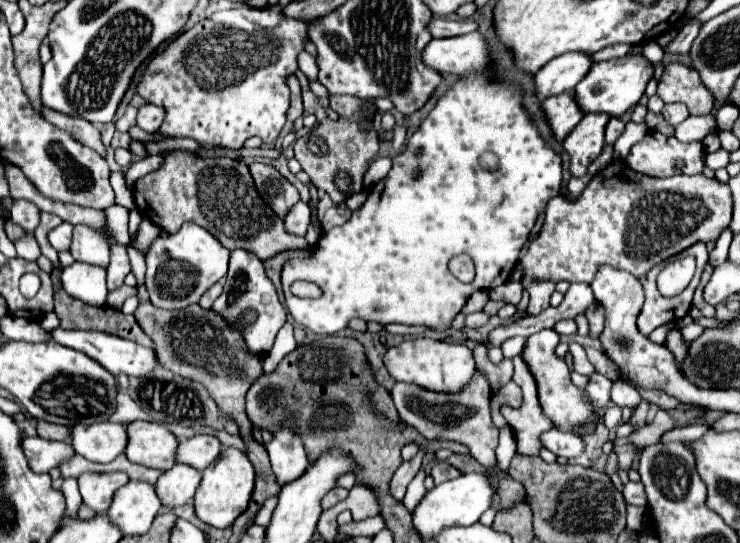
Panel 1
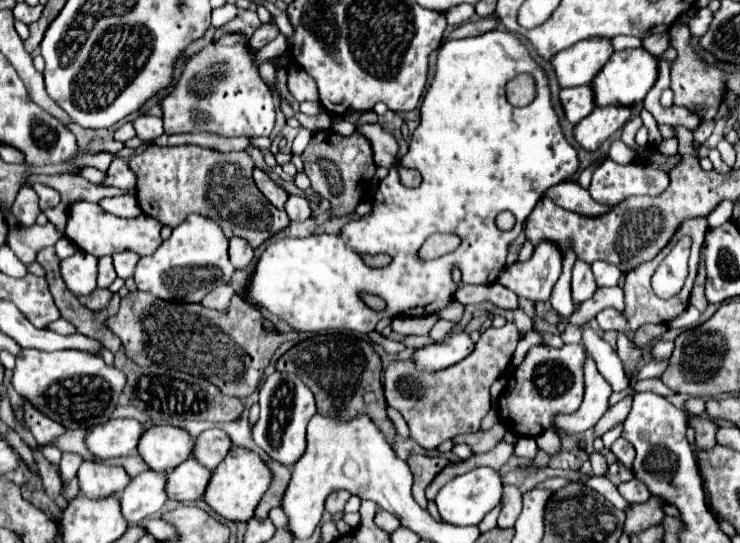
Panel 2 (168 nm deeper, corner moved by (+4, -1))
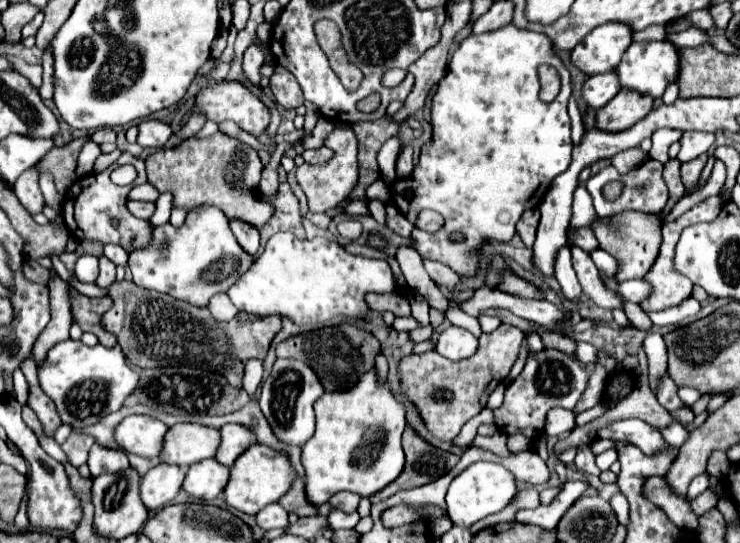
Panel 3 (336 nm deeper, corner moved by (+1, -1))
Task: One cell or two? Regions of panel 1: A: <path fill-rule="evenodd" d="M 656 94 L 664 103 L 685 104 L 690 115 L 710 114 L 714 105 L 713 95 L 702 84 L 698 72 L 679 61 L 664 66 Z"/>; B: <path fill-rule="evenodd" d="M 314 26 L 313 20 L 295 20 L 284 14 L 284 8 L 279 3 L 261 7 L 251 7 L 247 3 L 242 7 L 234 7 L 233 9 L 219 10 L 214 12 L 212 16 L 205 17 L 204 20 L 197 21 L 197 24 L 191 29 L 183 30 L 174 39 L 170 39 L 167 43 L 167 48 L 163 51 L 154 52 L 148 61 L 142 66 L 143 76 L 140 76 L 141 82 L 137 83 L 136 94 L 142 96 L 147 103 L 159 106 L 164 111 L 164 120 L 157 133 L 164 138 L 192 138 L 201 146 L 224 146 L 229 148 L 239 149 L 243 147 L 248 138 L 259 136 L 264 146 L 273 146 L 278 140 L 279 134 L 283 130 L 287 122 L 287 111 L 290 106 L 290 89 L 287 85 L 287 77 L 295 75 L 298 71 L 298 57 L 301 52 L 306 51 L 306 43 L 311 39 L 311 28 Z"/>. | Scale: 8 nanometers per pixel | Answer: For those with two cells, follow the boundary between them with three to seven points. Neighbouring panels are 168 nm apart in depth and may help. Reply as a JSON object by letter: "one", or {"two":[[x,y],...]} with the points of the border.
{"A":"one","B":"one"}

